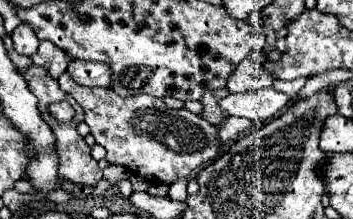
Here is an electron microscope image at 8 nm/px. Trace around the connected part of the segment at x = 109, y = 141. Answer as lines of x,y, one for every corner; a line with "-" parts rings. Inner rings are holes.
67,72
59,76
59,86
85,110
85,122
97,144
107,150
107,160
125,166
145,180
159,180
157,184
169,186
179,178
191,176
219,152
221,142
217,126
189,110
169,110
161,98
149,94
121,98
111,88
79,86

